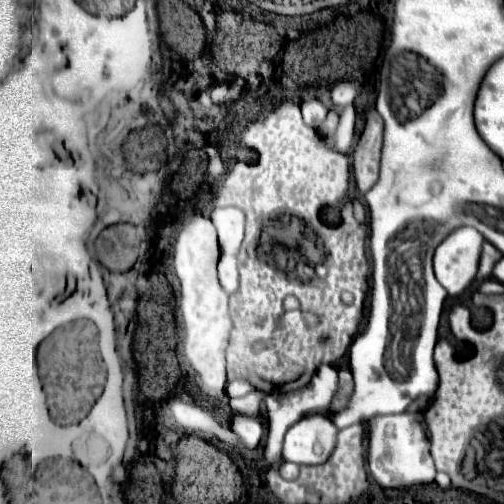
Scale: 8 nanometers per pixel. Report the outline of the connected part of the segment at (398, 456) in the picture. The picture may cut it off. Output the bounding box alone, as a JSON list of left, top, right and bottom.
[369,413,435,487]

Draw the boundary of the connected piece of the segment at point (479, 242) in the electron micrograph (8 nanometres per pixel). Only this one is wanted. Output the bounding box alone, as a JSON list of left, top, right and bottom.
[435,227,485,297]

